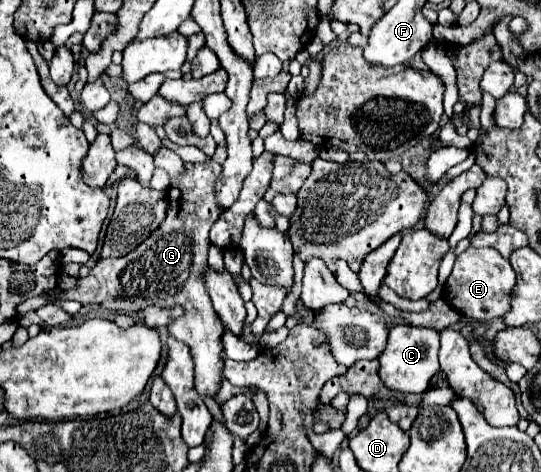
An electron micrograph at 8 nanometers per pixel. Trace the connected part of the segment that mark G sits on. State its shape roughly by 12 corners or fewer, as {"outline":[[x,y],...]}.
{"outline":[[216,162],[186,164],[166,220],[136,250],[100,260],[60,300],[168,324],[188,344],[200,398],[216,398],[222,322],[208,298]]}

